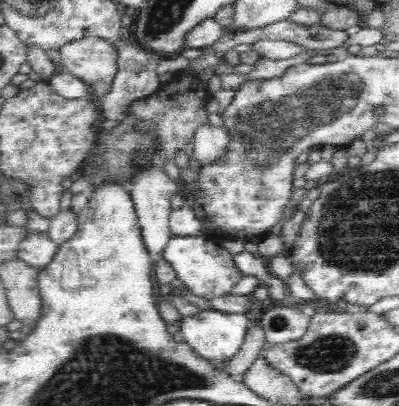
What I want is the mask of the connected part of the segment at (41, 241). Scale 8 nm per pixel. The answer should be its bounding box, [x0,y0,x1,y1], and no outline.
[17,231,58,271]

